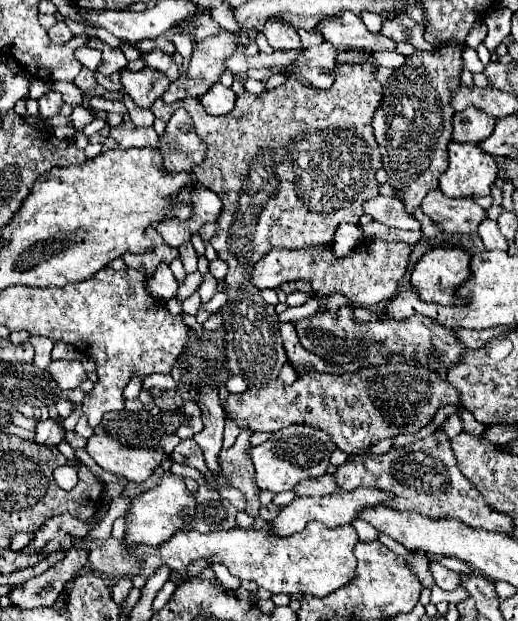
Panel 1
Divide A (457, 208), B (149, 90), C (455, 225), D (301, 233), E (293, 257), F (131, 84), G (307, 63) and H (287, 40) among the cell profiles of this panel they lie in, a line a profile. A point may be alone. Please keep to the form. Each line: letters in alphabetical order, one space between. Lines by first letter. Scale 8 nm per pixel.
A C
B F
D
E
G
H

